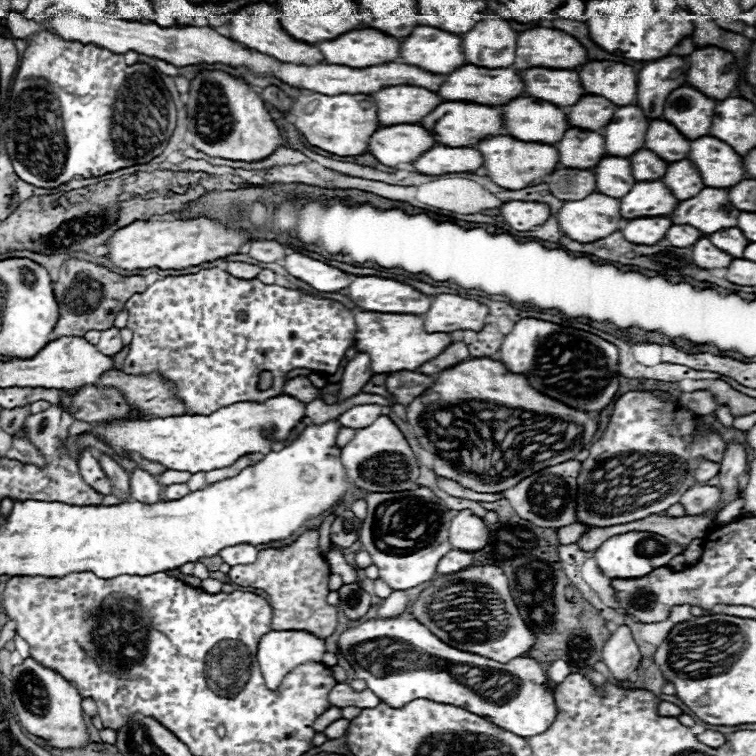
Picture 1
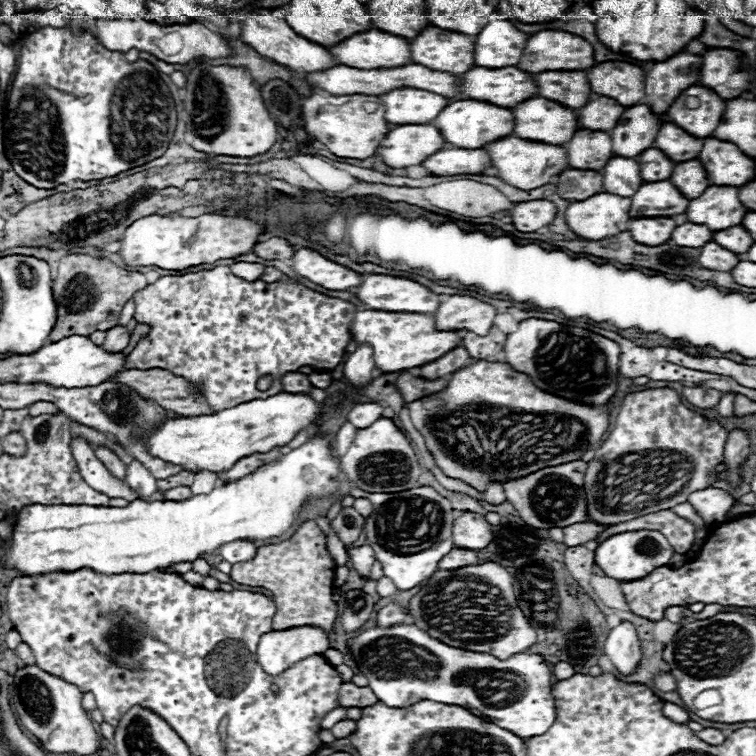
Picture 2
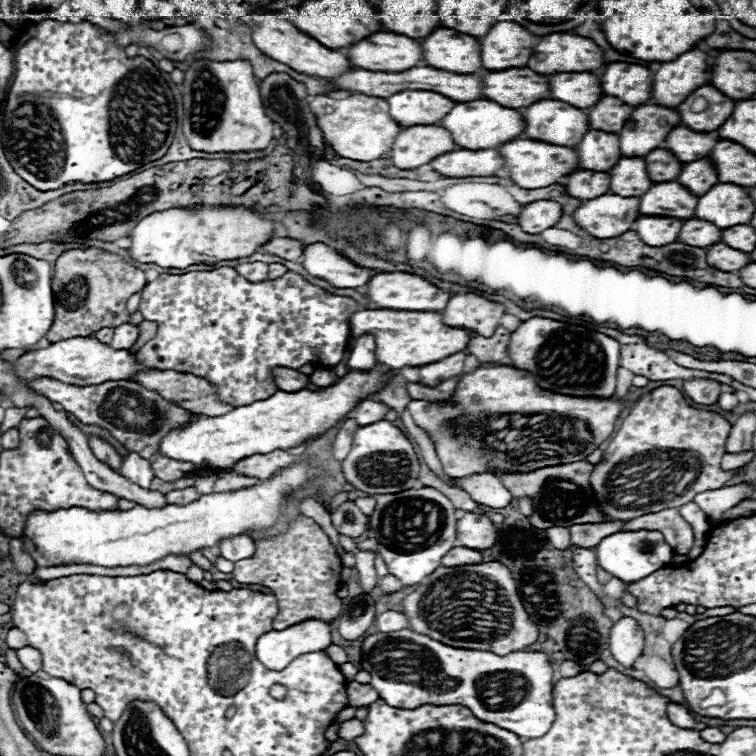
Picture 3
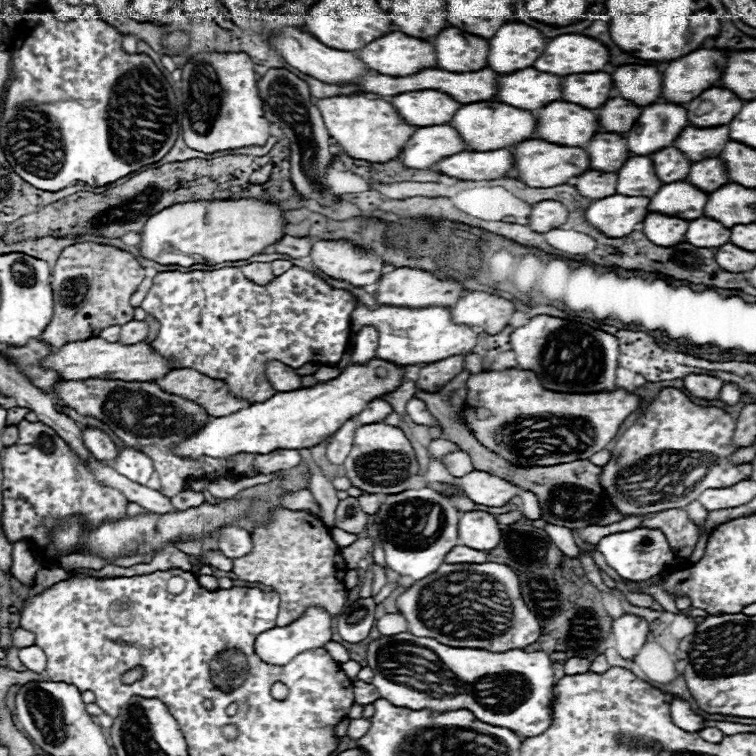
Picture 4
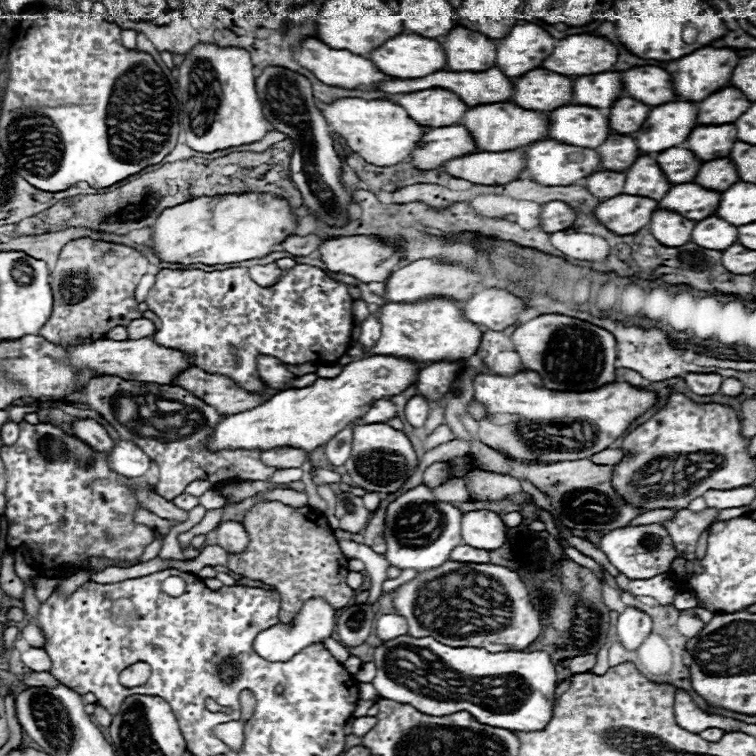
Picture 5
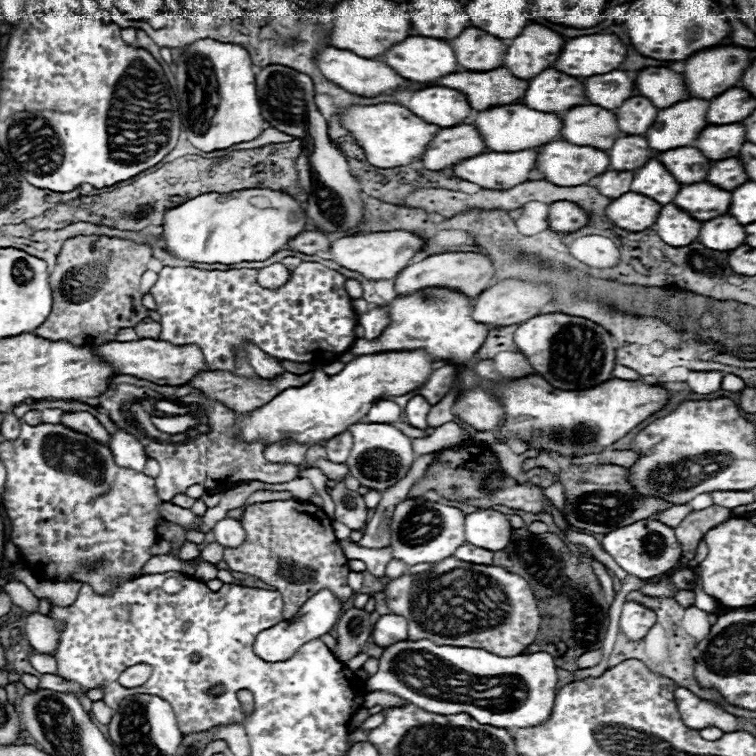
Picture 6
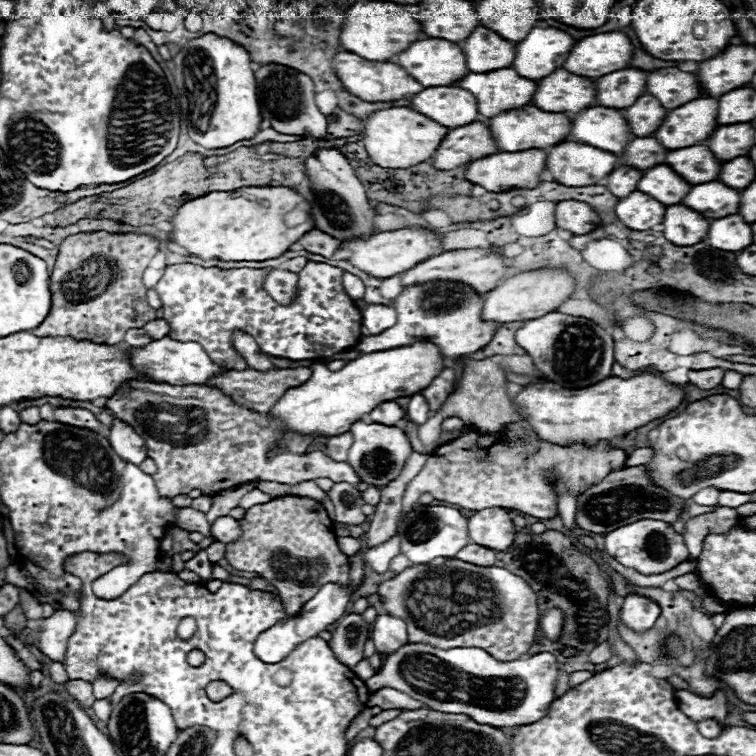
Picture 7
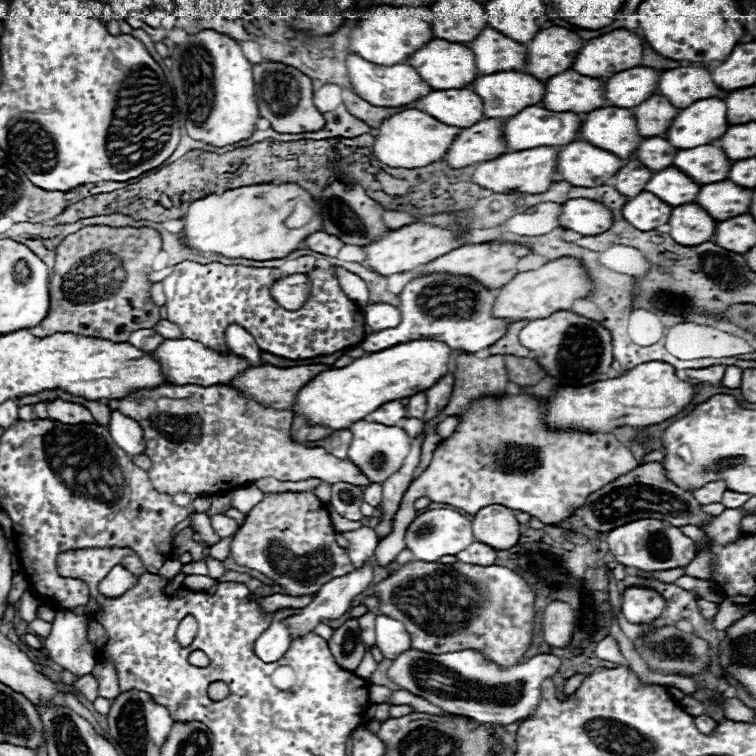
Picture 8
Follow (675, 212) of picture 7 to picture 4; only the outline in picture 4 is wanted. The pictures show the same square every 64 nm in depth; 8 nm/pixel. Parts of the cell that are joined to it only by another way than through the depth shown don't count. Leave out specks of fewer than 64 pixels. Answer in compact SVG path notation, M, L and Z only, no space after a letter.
M650 212L640 226L642 232L658 246L676 246L684 242L688 222L678 220L678 216L662 216L660 212Z

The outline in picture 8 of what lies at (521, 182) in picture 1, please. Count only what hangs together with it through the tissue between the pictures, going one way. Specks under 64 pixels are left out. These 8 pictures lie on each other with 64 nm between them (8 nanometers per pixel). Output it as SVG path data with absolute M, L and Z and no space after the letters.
M570 142L560 148L558 172L562 180L590 188L590 184L608 184L624 166L624 160L592 146L590 142Z

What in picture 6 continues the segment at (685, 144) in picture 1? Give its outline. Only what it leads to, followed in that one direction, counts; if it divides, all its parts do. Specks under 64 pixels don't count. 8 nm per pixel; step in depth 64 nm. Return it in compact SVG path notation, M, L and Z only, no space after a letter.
M722 124L704 128L694 146L702 150L702 154L710 160L726 160L738 156L744 142L746 128L742 124Z

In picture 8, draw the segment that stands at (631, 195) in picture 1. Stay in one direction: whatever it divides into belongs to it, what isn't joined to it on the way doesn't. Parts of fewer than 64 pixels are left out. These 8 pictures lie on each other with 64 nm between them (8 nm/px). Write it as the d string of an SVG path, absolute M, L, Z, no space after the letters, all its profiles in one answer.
M724 180L706 184L694 202L700 204L714 220L728 220L750 212L752 194L754 192L750 188L742 188L730 180Z

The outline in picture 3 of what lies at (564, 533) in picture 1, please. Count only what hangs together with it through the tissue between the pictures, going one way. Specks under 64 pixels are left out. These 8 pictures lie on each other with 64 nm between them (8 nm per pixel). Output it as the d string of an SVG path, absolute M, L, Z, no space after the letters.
M622 520L604 522L604 524L576 524L574 528L570 528L570 538L572 538L574 546L594 548L602 538L622 530L624 524L626 522L622 522Z

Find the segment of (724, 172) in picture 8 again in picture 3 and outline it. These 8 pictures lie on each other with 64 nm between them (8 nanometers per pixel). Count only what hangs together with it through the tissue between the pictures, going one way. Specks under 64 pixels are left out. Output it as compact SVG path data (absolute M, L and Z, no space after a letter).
M666 148L652 150L646 158L648 162L648 176L654 182L672 182L680 176L684 164L674 156L674 152L666 152Z

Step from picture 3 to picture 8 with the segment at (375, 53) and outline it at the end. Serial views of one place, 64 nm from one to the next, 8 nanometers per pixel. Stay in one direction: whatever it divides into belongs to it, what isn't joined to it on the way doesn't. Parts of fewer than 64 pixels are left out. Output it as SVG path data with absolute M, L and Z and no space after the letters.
M446 40L428 42L406 64L414 66L432 88L468 88L480 76L470 48Z

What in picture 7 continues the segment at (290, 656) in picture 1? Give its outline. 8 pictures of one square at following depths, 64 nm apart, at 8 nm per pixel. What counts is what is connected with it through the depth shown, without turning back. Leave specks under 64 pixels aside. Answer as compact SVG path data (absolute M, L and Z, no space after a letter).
M330 582L330 584L324 584L324 586L318 590L318 594L316 594L314 598L310 598L308 604L302 606L302 610L300 610L298 614L286 616L286 618L282 618L282 620L278 620L278 624L274 624L274 626L268 628L266 632L262 632L262 634L256 638L256 642L254 642L254 654L256 654L262 662L266 662L266 664L274 664L274 662L284 660L284 658L294 650L296 644L304 642L304 640L308 640L308 638L312 638L312 636L318 636L318 632L322 632L322 630L326 630L330 624L338 622L338 620L344 616L346 604L348 604L348 600L352 598L352 594L356 592L356 588L358 588L358 586L354 586L352 582L350 582L346 588L342 588L342 586L338 586L338 584L332 584L332 582Z

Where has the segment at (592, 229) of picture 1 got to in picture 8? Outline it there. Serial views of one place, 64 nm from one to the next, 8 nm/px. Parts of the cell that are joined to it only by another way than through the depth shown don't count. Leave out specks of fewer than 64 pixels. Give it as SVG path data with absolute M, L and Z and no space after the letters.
M642 192L634 196L630 202L626 202L622 210L624 218L642 232L656 230L658 226L668 224L670 212L672 212L672 206L650 192Z

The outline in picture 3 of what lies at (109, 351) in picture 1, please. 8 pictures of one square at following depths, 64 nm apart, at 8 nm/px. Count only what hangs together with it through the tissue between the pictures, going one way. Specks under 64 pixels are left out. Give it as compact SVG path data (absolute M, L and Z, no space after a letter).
M122 324L122 326L116 326L116 332L114 332L114 338L110 342L112 348L130 348L140 336L140 328L136 324Z

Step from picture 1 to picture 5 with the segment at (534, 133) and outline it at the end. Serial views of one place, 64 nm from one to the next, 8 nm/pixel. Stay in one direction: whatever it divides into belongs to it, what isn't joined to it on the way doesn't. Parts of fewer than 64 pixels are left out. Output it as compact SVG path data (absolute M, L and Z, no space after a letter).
M568 104L552 110L548 116L552 122L550 138L564 144L598 148L598 144L604 144L606 136L612 132L608 114L600 108Z

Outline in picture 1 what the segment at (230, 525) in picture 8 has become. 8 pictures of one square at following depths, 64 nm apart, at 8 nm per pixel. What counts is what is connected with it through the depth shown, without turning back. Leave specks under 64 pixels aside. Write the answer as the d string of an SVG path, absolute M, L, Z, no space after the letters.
M236 544L236 546L224 548L220 552L222 560L226 564L230 564L230 566L236 566L236 564L252 564L256 560L256 554L258 554L258 550L252 544Z

